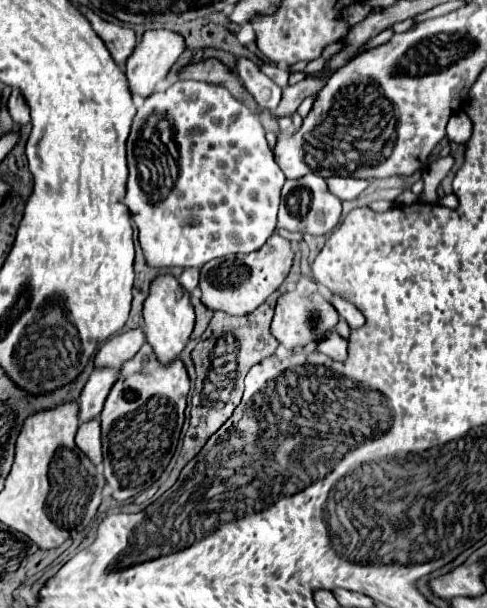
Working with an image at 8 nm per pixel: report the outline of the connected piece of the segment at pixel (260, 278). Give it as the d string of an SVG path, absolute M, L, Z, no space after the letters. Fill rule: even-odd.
M272 234L264 248L250 252L248 256L224 256L202 266L200 290L202 302L210 310L222 310L232 316L246 316L254 312L264 300L284 282L294 260L292 244L278 234Z

